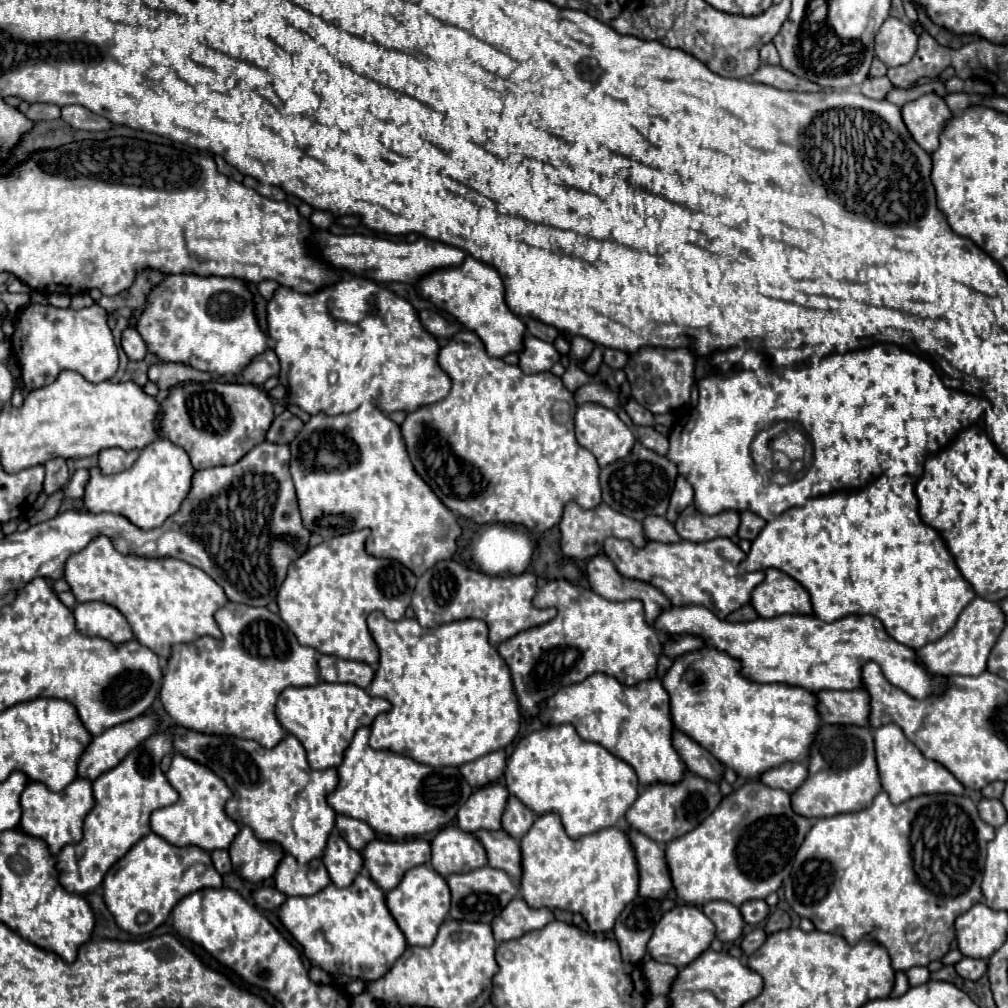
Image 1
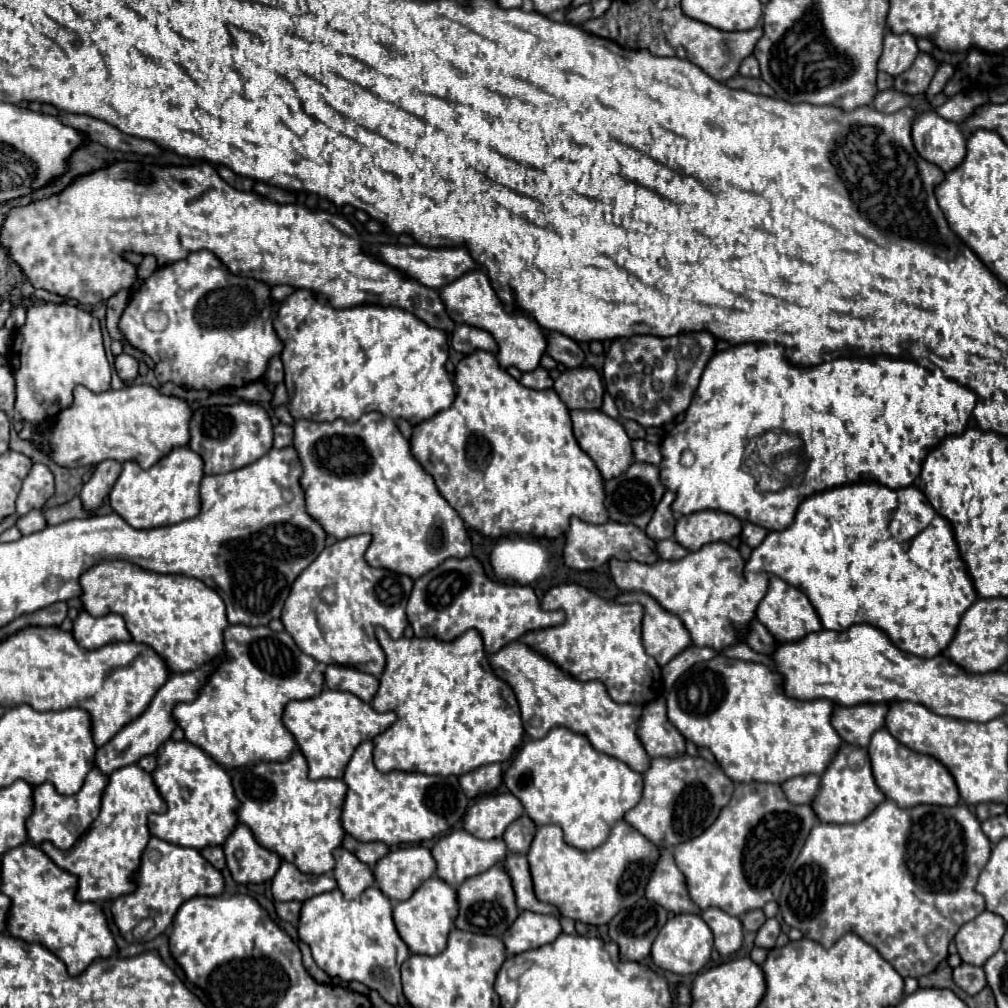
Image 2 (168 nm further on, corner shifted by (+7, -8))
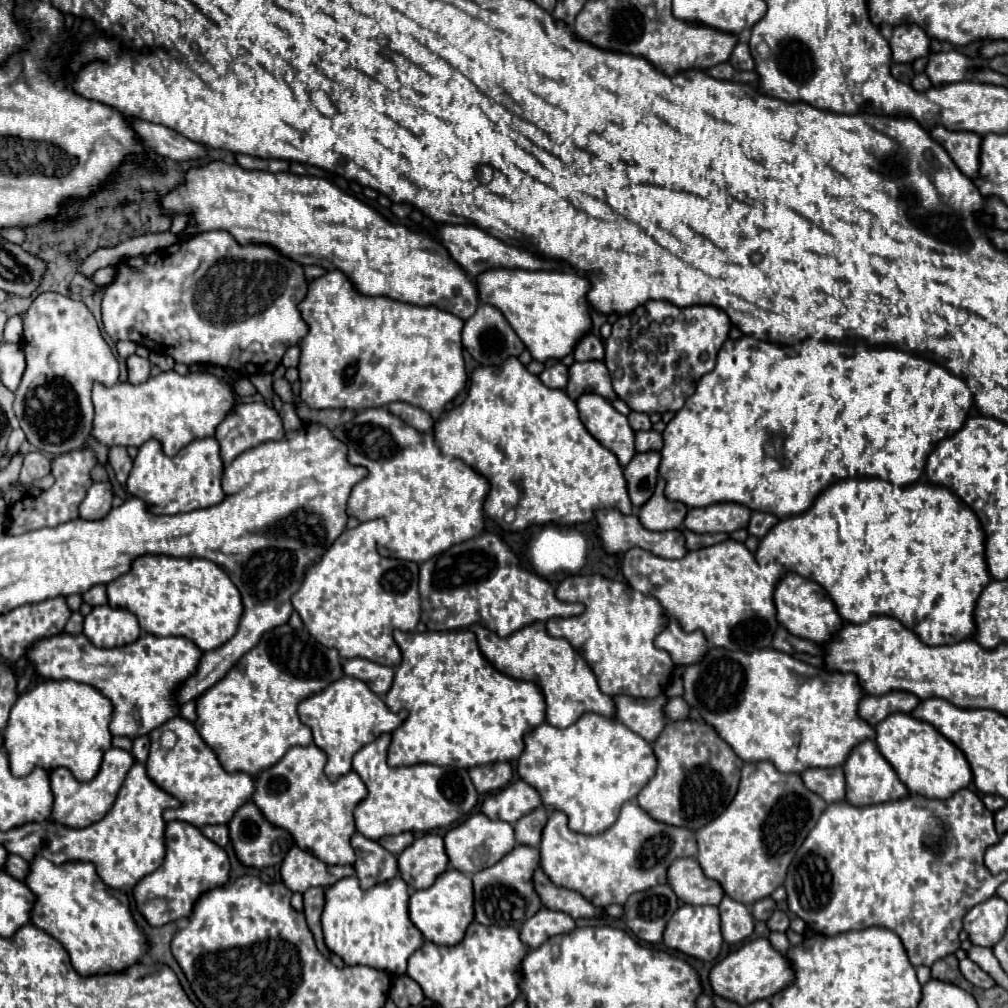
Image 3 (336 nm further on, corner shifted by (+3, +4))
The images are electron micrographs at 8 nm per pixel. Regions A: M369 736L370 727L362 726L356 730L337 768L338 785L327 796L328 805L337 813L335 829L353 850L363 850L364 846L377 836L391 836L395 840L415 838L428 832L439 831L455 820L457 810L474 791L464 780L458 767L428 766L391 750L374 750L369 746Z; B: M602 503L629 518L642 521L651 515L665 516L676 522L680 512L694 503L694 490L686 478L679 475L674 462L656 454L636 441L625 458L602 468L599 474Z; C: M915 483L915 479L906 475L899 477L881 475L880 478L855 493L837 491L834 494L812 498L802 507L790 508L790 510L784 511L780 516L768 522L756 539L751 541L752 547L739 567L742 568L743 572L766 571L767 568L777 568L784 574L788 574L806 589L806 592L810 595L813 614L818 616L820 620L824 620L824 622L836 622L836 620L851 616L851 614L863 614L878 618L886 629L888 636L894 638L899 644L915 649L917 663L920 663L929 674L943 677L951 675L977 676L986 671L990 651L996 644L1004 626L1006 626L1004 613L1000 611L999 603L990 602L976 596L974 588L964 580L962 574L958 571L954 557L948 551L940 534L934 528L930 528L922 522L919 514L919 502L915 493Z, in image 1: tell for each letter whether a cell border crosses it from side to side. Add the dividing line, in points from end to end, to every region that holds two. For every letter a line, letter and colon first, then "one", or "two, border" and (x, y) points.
A: two, border (337, 814), (341, 813), (361, 819), (378, 835)
B: two, border (679, 475), (674, 480), (665, 515)
C: two, border (976, 597), (960, 612), (953, 625), (947, 631), (933, 641), (928, 641), (915, 649)

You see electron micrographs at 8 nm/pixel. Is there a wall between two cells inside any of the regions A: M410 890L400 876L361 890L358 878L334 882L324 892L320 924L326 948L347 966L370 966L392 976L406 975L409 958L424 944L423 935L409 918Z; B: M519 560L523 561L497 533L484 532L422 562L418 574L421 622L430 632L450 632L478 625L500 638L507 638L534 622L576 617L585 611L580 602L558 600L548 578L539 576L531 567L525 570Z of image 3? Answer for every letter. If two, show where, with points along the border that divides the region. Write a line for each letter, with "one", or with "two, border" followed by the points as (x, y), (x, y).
A: one
B: one

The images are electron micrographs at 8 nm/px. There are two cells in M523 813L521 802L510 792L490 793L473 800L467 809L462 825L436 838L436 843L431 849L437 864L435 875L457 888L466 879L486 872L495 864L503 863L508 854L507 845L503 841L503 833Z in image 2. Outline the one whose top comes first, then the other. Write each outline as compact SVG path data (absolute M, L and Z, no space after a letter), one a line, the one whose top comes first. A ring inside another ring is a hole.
M510 792L490 793L471 802L461 826L477 838L492 840L503 837L507 827L523 813L521 802Z
M459 826L459 828L452 829L452 831L448 831L448 833L436 838L431 853L437 864L435 875L447 882L447 884L454 885L457 888L466 879L486 872L495 864L503 863L506 854L508 854L508 849L503 837L484 840L473 836L473 834L464 830L462 826Z

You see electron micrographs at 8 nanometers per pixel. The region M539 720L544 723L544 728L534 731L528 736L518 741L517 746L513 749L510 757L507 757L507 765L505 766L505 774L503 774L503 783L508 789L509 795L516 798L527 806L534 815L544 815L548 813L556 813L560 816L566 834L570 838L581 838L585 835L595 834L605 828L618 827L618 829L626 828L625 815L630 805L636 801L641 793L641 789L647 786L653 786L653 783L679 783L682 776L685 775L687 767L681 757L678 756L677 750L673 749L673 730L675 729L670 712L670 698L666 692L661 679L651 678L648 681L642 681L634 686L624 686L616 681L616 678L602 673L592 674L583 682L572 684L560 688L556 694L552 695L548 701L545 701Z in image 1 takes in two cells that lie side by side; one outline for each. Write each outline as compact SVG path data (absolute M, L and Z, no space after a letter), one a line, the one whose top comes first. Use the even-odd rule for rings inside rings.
M592 674L583 682L557 690L545 701L539 720L547 725L571 723L583 740L600 744L632 766L641 788L653 786L653 783L679 783L687 771L677 750L673 749L675 727L670 698L657 677L634 686L624 686L612 676Z
M571 723L545 724L544 728L528 734L517 743L511 756L507 757L503 783L509 795L519 798L529 810L534 812L534 815L558 814L566 834L575 839L595 834L605 828L626 828L626 812L642 789L632 766L610 754L600 744L583 740Z

